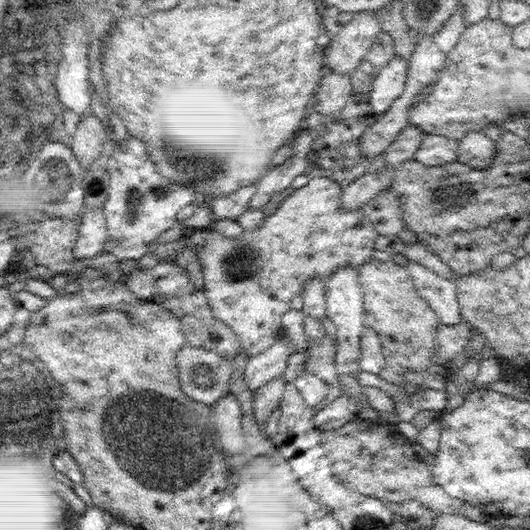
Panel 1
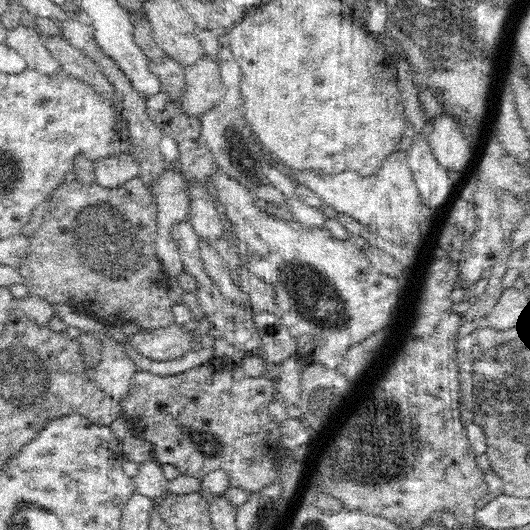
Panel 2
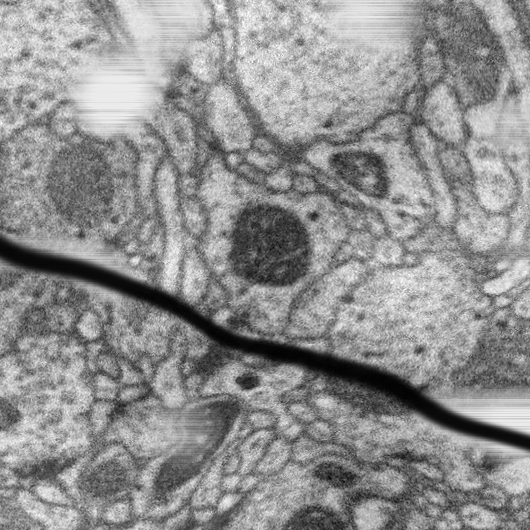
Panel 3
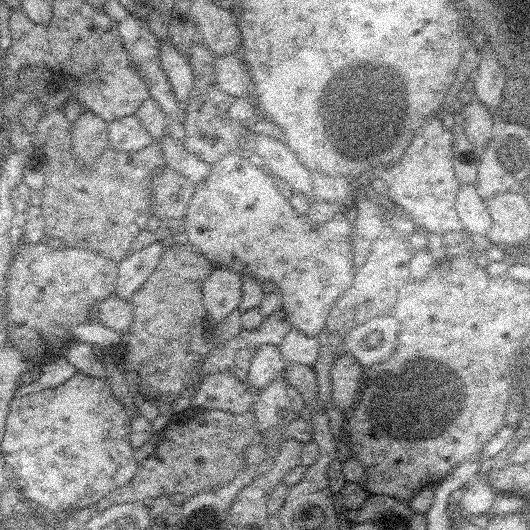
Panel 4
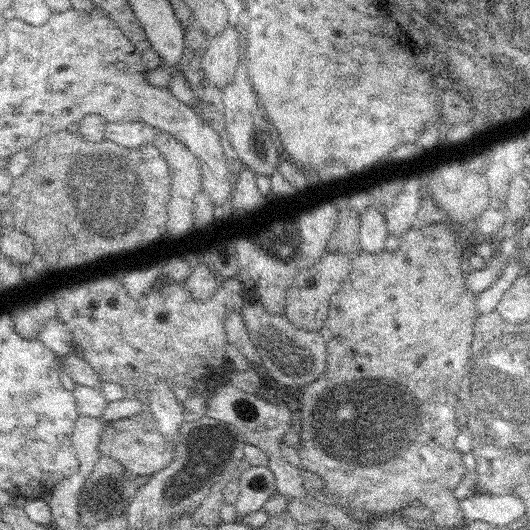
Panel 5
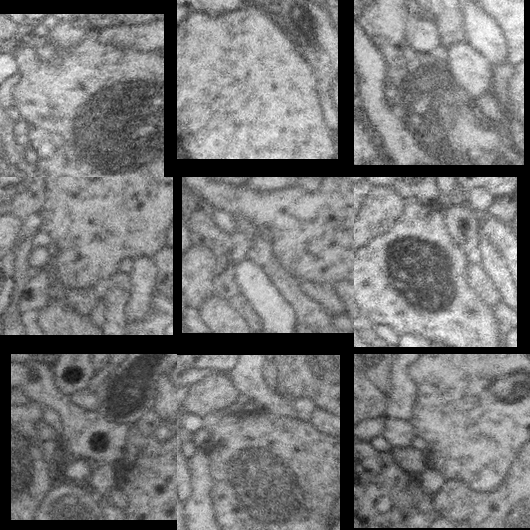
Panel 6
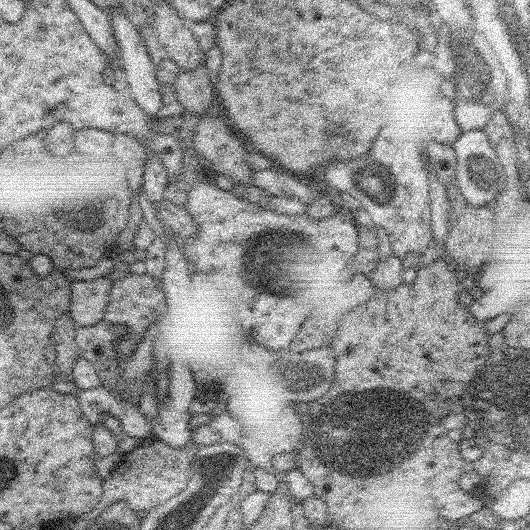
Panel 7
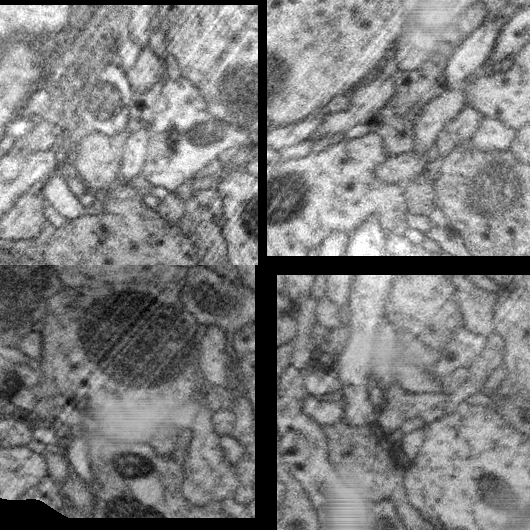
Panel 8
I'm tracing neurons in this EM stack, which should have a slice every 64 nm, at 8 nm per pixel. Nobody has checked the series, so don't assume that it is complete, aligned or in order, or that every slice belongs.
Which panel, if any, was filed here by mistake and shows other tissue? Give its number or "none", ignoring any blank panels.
none

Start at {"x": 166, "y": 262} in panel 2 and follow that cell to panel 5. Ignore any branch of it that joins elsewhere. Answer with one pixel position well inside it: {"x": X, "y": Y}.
{"x": 187, "y": 172}

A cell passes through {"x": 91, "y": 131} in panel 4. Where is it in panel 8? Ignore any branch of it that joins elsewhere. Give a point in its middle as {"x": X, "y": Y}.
{"x": 527, "y": 142}

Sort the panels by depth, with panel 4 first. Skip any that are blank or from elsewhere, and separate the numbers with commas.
4, 1, 8, 7, 3, 5, 6, 2

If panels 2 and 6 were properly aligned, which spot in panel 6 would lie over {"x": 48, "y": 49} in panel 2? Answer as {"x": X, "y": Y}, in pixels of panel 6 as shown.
{"x": 336, "y": 298}

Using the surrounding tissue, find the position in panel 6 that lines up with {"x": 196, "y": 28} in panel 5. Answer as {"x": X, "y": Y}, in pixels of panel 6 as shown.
{"x": 228, "y": 291}

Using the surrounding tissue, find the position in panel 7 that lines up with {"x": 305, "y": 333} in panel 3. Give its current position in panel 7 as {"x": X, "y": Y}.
{"x": 307, "y": 344}

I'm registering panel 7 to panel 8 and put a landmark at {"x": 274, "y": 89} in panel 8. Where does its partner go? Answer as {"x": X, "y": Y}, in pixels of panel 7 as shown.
{"x": 320, "y": 145}

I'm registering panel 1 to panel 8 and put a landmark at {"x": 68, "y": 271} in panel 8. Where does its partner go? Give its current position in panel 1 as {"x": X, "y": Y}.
{"x": 67, "y": 372}

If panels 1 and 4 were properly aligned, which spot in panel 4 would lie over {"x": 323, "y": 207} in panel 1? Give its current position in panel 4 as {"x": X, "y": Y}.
{"x": 234, "y": 188}

